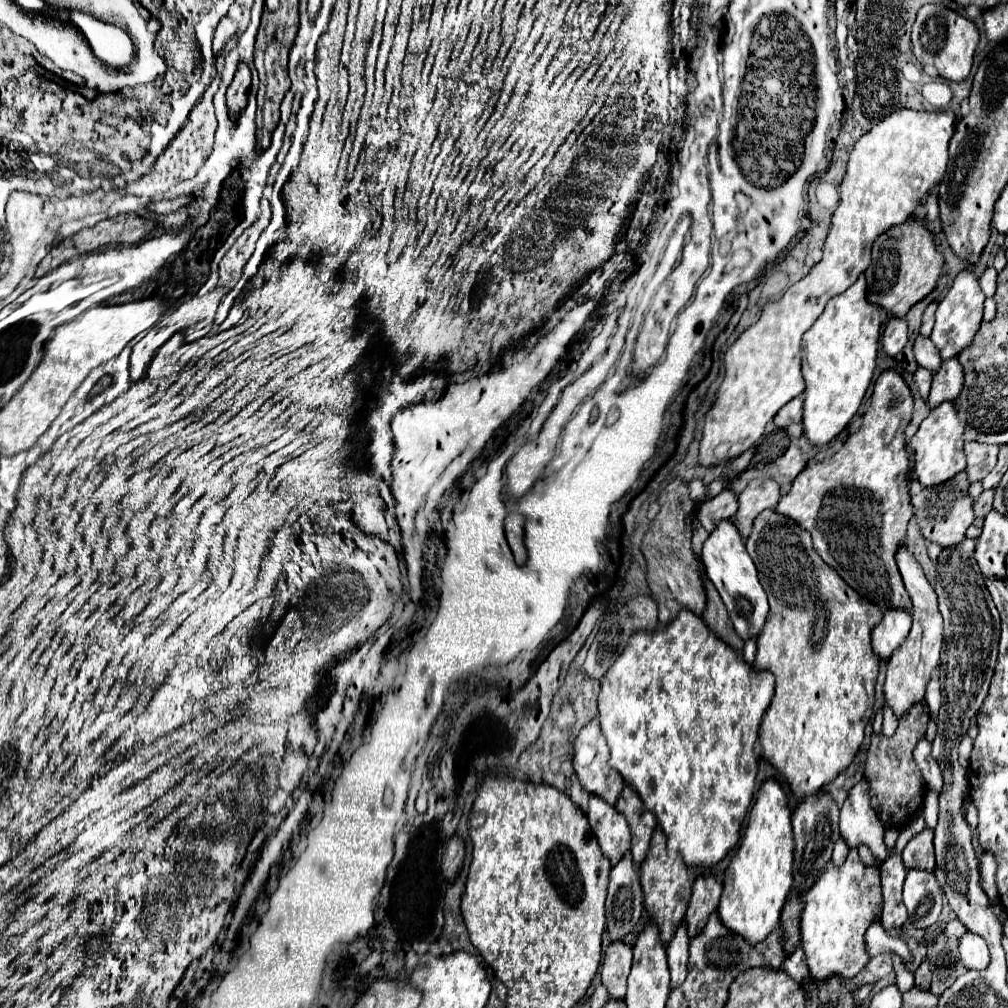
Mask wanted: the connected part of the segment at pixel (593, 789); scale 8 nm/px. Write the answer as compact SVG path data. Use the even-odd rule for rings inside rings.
M599 721L587 723L573 741L573 765L585 791L603 797L609 805L615 805L625 779L609 767L609 747L601 735Z

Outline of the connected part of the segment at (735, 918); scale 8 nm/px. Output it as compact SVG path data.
M767 779L751 807L747 827L737 853L733 855L723 881L719 903L721 921L749 943L763 941L779 927L781 909L793 883L793 829L787 795L777 779Z

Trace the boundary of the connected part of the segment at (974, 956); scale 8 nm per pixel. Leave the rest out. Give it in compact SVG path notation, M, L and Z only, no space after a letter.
M965 933L959 939L959 955L965 963L967 969L987 969L991 963L989 957L989 947L985 943L985 939L981 935L973 935L973 933Z

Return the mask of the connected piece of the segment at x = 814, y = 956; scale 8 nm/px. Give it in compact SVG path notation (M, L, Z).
M851 849L845 863L835 867L829 861L817 877L817 883L805 895L805 907L801 915L801 949L805 951L811 977L825 979L831 973L839 973L845 979L853 979L867 963L863 935L881 903L879 867L865 865L857 849Z

